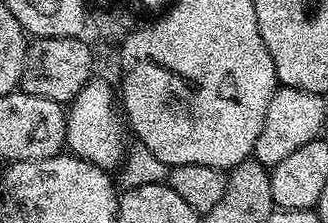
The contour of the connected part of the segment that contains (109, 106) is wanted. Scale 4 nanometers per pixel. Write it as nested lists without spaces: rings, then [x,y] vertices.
[[[91,79],[79,91],[74,101],[68,102],[65,114],[65,149],[72,156],[106,171],[117,171],[127,152],[127,122],[119,104],[118,94],[105,81]]]

